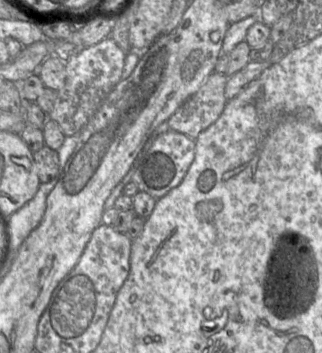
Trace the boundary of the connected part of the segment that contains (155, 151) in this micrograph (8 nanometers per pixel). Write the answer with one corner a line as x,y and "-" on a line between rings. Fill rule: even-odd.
168,130
157,136
148,150
139,153
133,163
132,181
139,191
144,191
158,200
182,182
194,158
195,140
185,134

